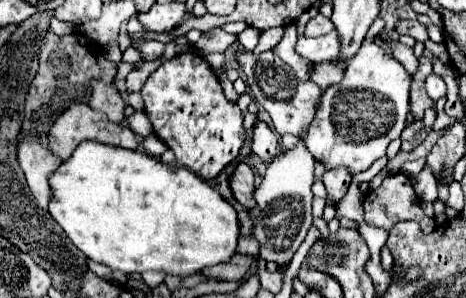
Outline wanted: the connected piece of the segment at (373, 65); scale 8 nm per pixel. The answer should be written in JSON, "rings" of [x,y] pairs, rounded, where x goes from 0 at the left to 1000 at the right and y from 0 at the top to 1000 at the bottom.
{"rings":[[[824,57],[798,77],[773,178],[747,205],[738,272],[704,299],[691,326],[691,352],[670,399],[657,453],[657,493],[665,513],[700,554],[700,567],[738,554],[755,587],[790,567],[807,534],[828,520],[828,493],[858,460],[880,372],[876,238],[841,191],[824,158],[807,151],[807,117],[824,97]]]}

